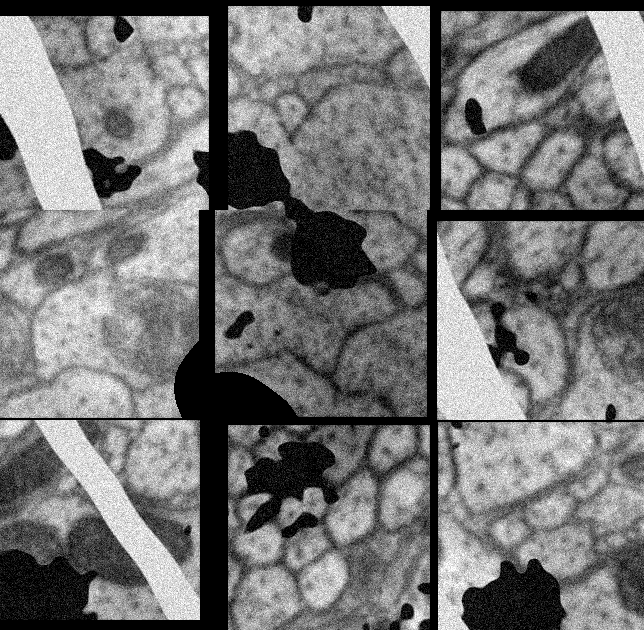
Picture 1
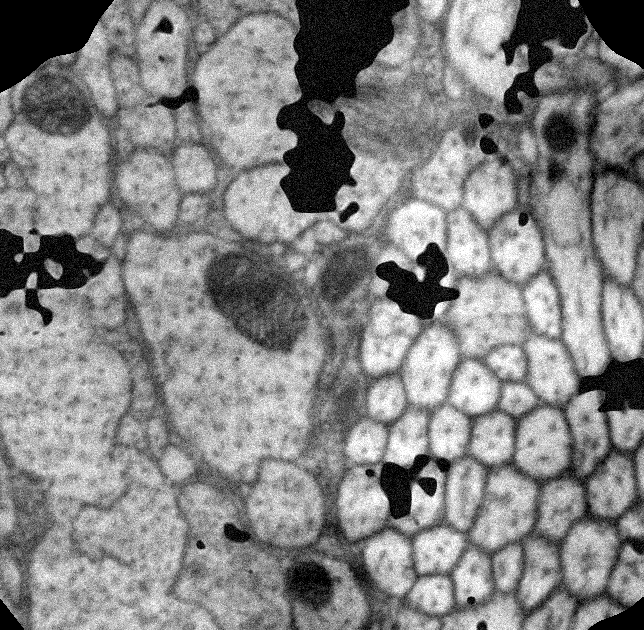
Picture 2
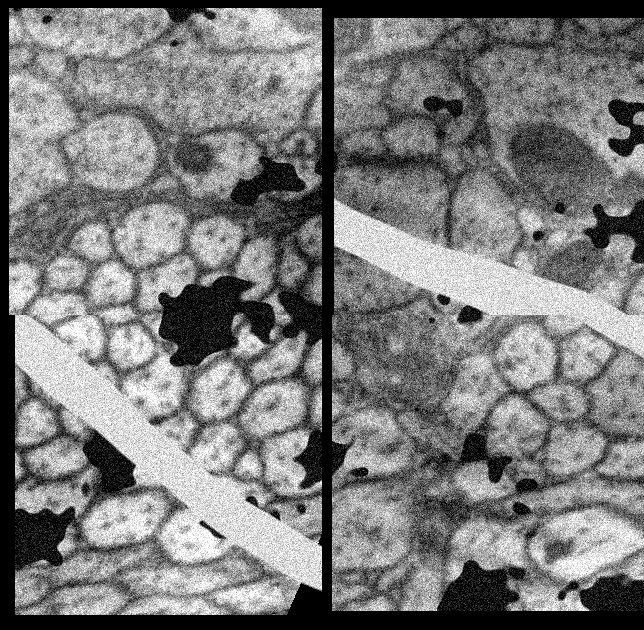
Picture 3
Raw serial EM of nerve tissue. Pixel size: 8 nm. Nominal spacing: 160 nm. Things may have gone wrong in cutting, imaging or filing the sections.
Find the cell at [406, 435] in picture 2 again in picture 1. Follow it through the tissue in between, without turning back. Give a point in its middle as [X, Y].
[266, 543]

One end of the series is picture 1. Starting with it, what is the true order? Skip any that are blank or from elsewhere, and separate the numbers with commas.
1, 3, 2

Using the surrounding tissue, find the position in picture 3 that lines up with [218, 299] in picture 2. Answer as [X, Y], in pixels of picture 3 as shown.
[564, 142]

